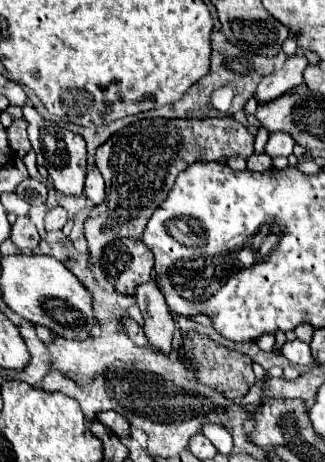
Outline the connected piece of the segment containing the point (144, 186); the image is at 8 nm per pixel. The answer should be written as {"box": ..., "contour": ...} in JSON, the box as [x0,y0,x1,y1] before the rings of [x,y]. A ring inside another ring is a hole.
{"box":[85,117,253,261],"contour":[[[233,117],[143,119],[117,131],[95,151],[95,165],[107,185],[107,201],[91,209],[85,219],[91,257],[99,261],[103,247],[113,239],[141,237],[151,213],[167,199],[177,175],[193,161],[219,161],[235,155],[243,159],[253,155],[253,135]]]}

